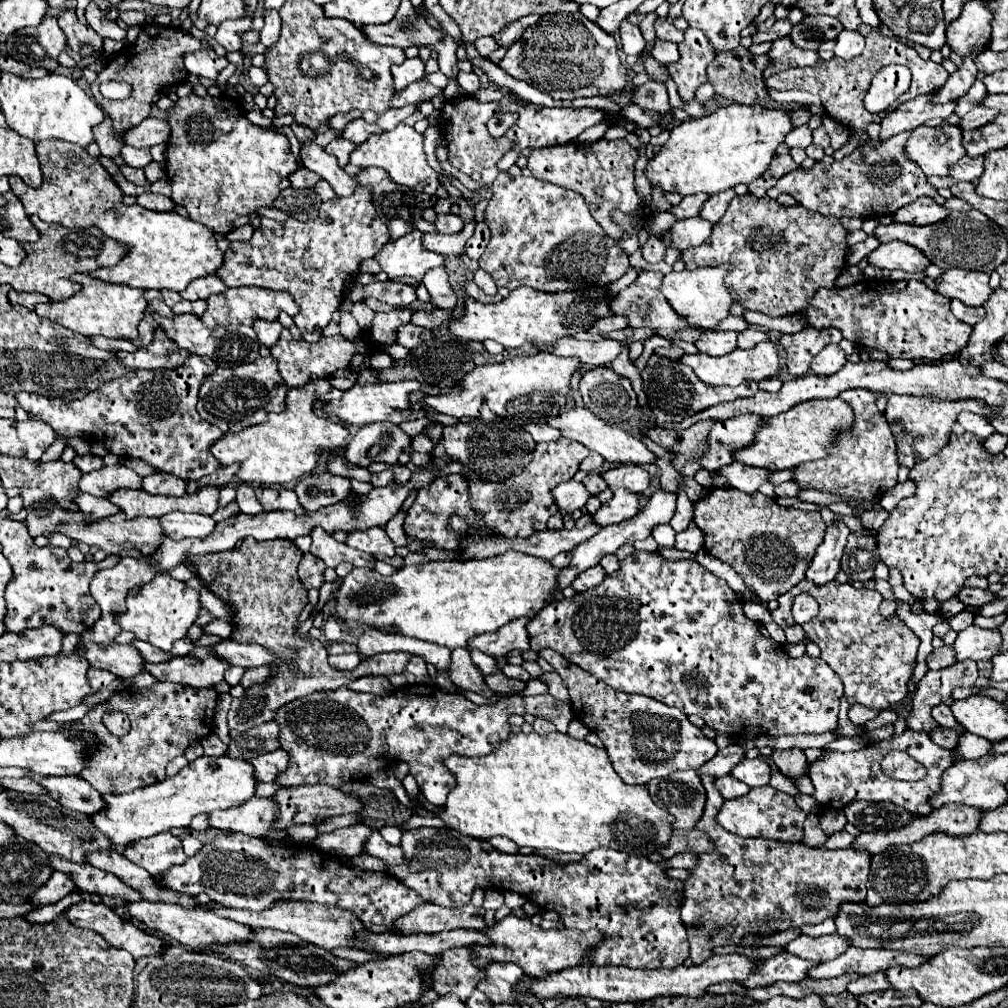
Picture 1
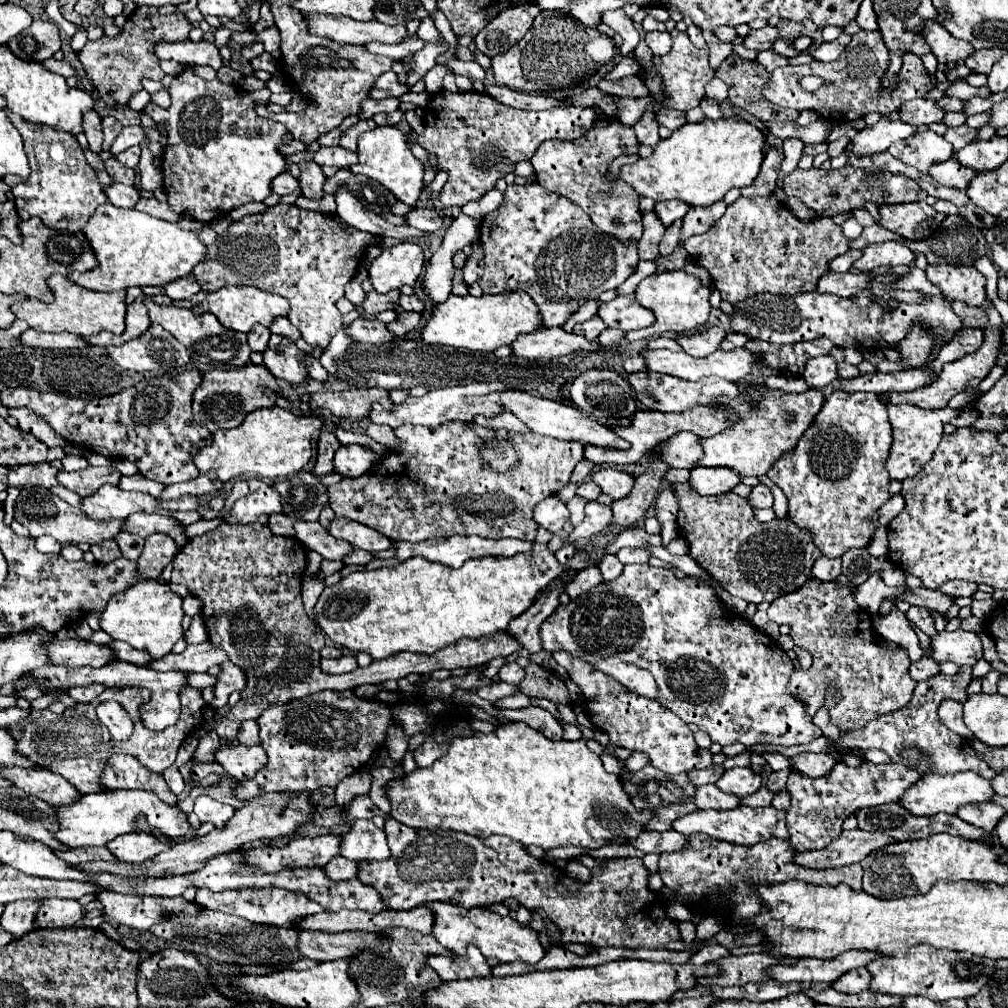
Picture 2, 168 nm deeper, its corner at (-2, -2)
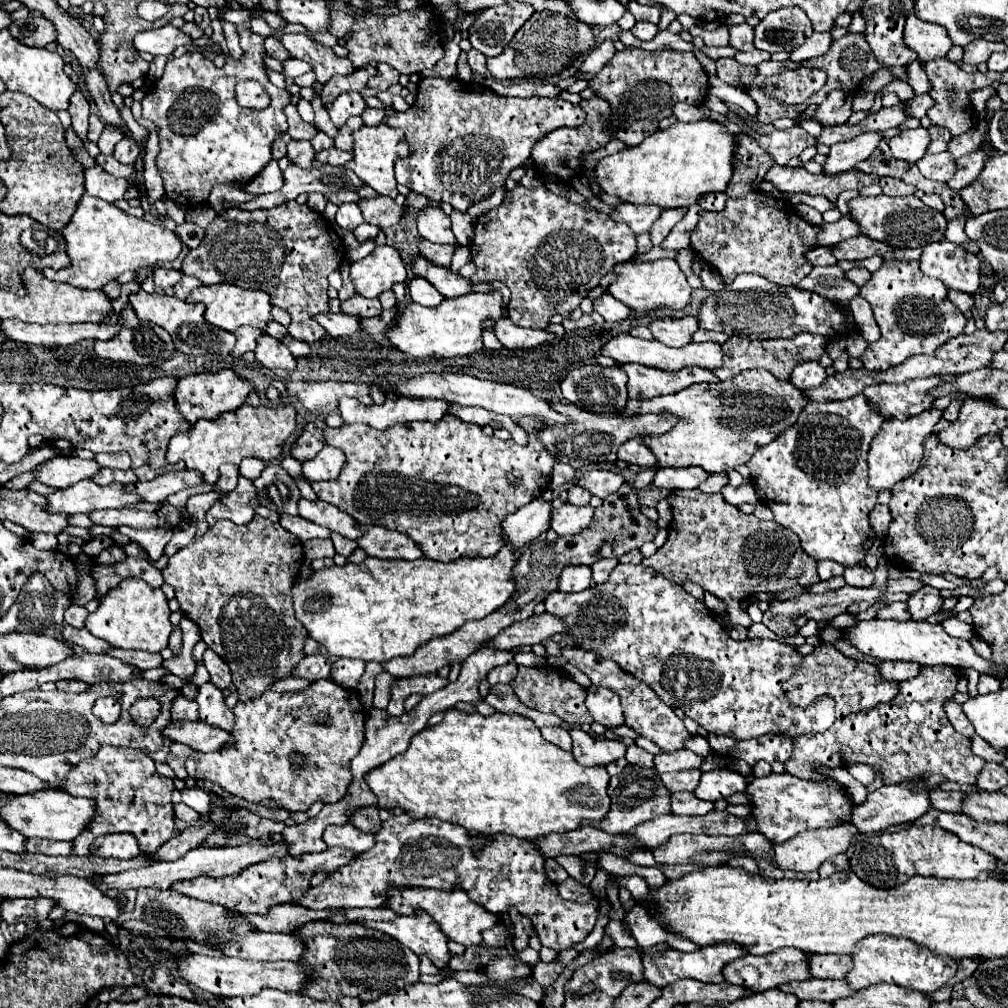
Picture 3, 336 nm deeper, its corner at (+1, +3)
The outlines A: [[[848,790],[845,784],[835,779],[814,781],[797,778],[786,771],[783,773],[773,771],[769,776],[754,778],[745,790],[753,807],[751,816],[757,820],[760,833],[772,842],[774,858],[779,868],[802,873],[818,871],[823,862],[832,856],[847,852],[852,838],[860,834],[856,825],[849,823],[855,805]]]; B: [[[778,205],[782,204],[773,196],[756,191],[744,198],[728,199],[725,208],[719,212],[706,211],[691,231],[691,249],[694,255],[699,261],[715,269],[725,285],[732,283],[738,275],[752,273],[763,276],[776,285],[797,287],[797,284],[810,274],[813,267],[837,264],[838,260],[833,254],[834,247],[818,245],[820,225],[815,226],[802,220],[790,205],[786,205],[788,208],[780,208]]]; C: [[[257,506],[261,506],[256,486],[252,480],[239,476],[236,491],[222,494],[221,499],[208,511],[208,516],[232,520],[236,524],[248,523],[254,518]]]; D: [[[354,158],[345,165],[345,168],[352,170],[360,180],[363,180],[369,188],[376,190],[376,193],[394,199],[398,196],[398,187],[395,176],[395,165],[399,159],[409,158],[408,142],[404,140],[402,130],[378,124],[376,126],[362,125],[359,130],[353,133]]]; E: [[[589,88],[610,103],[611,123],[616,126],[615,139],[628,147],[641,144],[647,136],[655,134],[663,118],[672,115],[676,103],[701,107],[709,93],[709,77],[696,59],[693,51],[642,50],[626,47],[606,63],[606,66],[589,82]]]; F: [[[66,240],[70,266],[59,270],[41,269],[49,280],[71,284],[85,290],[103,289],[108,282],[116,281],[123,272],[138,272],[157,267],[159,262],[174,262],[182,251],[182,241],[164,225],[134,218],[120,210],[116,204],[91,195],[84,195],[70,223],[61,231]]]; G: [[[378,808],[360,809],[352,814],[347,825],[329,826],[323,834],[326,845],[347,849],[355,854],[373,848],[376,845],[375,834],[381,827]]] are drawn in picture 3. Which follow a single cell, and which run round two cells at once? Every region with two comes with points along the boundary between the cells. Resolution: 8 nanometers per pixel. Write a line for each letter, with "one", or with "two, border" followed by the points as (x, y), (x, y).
A: two, border (848, 823), (845, 822), (832, 827), (805, 829), (786, 841), (772, 844)
B: two, border (817, 244), (815, 248), (806, 254), (807, 261), (812, 267)
C: one
D: one
E: one
F: one
G: two, border (350, 822), (358, 829), (369, 830), (374, 834)

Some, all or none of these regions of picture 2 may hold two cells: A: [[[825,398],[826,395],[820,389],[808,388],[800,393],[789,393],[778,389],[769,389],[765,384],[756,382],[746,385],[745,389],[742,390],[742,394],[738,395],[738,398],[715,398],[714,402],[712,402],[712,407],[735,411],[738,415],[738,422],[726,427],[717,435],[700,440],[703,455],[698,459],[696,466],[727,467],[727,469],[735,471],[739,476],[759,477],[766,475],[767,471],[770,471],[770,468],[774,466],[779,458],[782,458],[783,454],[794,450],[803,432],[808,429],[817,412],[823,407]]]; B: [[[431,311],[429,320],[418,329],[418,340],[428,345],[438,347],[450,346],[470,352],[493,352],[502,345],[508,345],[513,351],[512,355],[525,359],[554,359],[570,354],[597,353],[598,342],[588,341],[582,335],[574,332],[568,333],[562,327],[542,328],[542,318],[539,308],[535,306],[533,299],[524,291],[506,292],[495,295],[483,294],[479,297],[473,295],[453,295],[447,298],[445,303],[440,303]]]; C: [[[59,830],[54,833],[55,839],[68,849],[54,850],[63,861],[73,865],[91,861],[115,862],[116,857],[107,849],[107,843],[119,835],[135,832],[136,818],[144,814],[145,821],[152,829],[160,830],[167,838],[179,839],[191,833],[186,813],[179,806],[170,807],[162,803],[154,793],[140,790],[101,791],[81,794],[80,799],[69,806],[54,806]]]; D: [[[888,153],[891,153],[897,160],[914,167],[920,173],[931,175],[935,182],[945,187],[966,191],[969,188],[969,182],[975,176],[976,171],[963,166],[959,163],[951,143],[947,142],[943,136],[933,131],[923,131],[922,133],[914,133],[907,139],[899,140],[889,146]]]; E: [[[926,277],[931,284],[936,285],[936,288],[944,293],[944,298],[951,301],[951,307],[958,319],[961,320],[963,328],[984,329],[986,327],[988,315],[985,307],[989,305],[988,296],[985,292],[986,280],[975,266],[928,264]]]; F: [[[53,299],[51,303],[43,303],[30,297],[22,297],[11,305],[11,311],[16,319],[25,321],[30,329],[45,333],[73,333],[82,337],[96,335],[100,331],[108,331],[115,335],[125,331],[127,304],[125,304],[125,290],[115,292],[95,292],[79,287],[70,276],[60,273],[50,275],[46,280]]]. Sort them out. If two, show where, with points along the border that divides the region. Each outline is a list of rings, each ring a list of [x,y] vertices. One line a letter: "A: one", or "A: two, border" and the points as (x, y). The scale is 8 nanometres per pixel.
A: one
B: two, border (541, 328), (520, 333), (510, 346)
C: two, border (105, 846), (83, 845), (68, 848)
D: two, border (954, 156), (938, 161), (927, 171), (928, 173)
E: two, border (951, 301), (953, 299), (963, 300), (973, 306), (982, 305), (984, 307)
F: one

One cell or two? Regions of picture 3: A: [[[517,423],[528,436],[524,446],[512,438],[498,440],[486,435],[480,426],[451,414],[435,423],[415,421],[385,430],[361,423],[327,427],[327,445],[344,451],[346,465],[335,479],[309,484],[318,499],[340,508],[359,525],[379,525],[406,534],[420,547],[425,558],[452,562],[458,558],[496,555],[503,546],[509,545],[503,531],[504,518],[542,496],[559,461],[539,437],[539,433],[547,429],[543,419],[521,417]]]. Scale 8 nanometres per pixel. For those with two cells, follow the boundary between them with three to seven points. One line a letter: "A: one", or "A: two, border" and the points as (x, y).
A: one

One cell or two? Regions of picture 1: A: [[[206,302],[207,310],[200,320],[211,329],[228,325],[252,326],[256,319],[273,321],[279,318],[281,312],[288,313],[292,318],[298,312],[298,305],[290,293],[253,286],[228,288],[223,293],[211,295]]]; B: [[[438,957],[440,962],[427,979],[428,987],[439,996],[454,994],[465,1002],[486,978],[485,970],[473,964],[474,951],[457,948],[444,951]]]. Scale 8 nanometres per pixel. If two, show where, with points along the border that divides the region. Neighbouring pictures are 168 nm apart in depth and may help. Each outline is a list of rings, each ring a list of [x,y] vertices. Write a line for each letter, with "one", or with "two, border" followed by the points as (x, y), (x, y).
A: one
B: one

